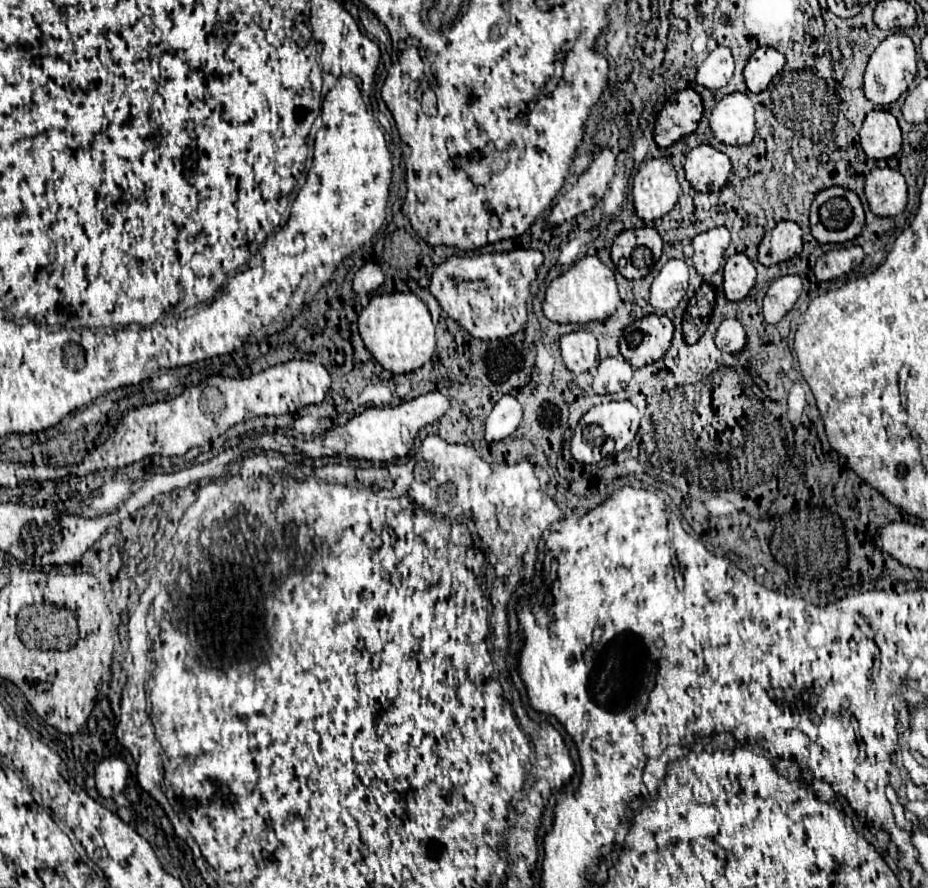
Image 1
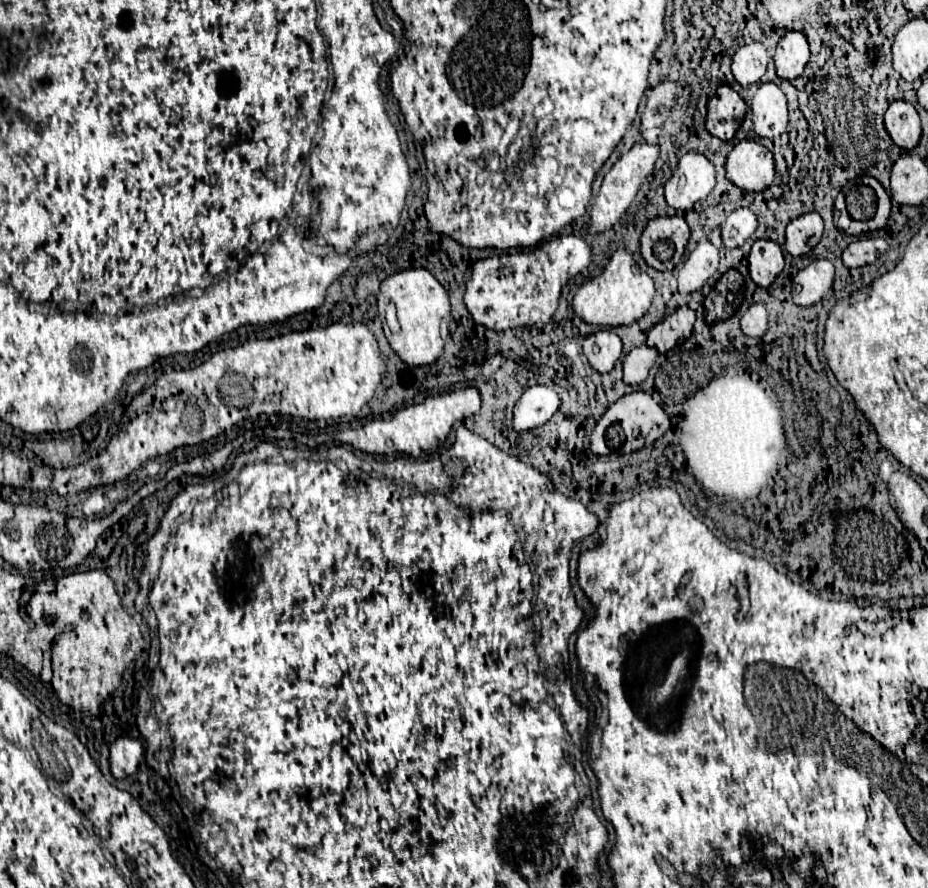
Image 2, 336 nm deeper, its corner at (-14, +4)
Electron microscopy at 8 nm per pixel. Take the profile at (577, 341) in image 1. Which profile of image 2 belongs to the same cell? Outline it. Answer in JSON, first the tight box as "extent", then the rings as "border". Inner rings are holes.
{"extent":[583,329,623,373],"border":[[[609,329],[597,331],[583,341],[583,353],[595,371],[607,373],[613,369],[613,365],[623,353],[621,339]]]}

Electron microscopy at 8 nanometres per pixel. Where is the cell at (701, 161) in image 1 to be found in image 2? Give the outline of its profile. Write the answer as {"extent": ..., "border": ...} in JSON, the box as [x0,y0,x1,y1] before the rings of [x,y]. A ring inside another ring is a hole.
{"extent":[725,139,773,191],"border":[[[745,139],[727,155],[725,173],[743,191],[763,191],[773,183],[773,157],[767,147]]]}

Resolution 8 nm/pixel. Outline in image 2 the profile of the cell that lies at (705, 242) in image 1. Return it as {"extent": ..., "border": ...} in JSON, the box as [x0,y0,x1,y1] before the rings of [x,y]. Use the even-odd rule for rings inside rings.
{"extent":[721,209,757,249],"border":[[[737,209],[733,211],[723,227],[721,227],[721,237],[723,237],[723,245],[727,249],[735,249],[741,247],[757,229],[757,217],[749,211],[749,209]]]}

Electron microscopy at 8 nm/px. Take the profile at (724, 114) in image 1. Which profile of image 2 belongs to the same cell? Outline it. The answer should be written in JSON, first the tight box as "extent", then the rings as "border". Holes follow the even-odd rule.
{"extent":[751,83,787,137],"border":[[[775,83],[759,85],[751,99],[753,129],[759,137],[779,137],[787,127],[787,99]]]}

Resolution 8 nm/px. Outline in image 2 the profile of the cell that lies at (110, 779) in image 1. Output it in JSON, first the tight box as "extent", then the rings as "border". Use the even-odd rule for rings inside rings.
{"extent":[111,737,143,779],"border":[[[119,737],[111,745],[111,773],[115,779],[125,779],[137,773],[143,759],[143,745],[129,737]]]}

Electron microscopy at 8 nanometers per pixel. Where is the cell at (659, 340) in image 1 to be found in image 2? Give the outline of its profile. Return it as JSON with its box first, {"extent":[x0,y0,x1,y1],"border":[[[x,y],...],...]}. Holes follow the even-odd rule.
{"extent":[647,305,695,353],"border":[[[687,305],[679,307],[675,313],[665,317],[661,323],[657,323],[649,331],[647,345],[655,347],[659,353],[667,353],[679,341],[683,341],[691,335],[693,323],[695,323],[695,313]]]}

